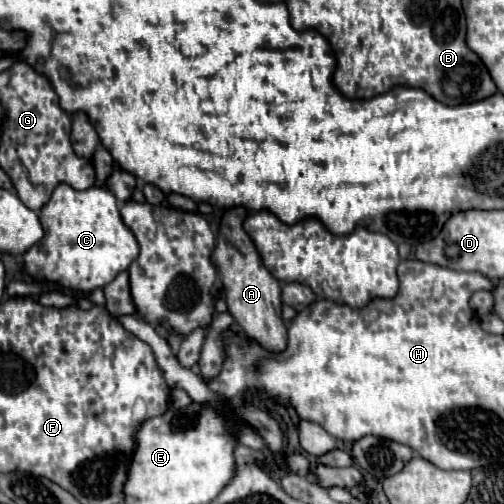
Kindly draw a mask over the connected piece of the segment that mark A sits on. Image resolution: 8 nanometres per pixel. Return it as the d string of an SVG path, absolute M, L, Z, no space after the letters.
M242 206L232 208L222 218L222 228L218 236L218 244L214 250L214 264L220 270L220 280L224 286L224 298L228 304L228 312L232 314L234 322L244 330L244 334L260 344L268 352L282 352L286 350L286 324L282 322L282 284L264 268L254 242L242 228L246 218L246 210Z

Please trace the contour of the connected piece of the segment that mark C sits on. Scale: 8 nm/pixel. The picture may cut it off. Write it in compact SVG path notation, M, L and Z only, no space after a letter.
M56 186L50 202L40 210L40 222L44 238L24 254L24 270L30 276L88 294L112 282L138 258L138 240L124 224L114 194L104 186L88 190Z

